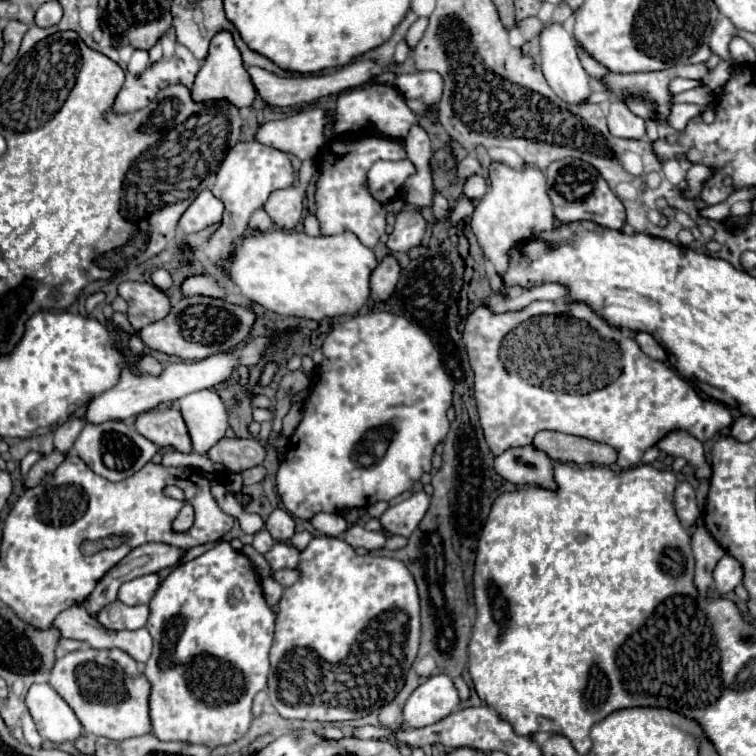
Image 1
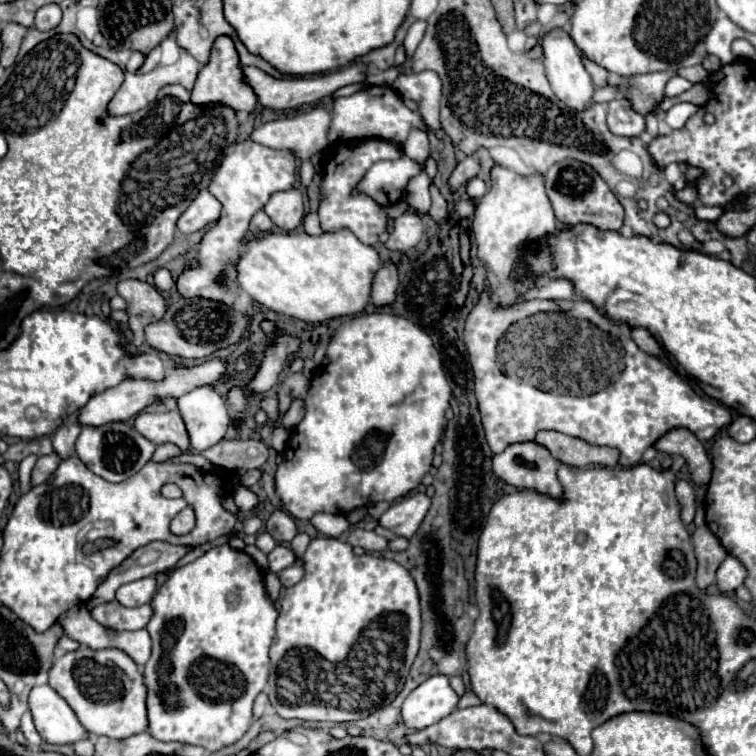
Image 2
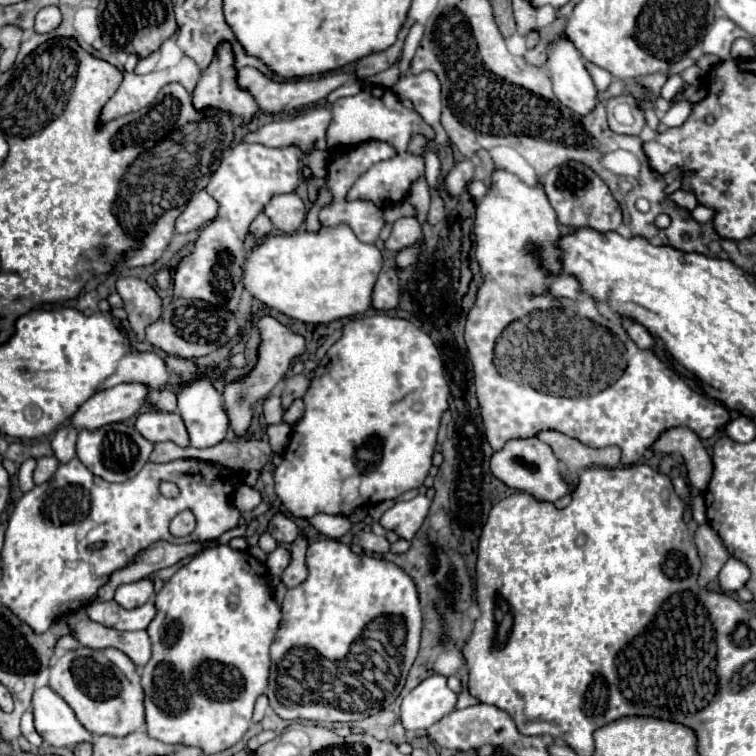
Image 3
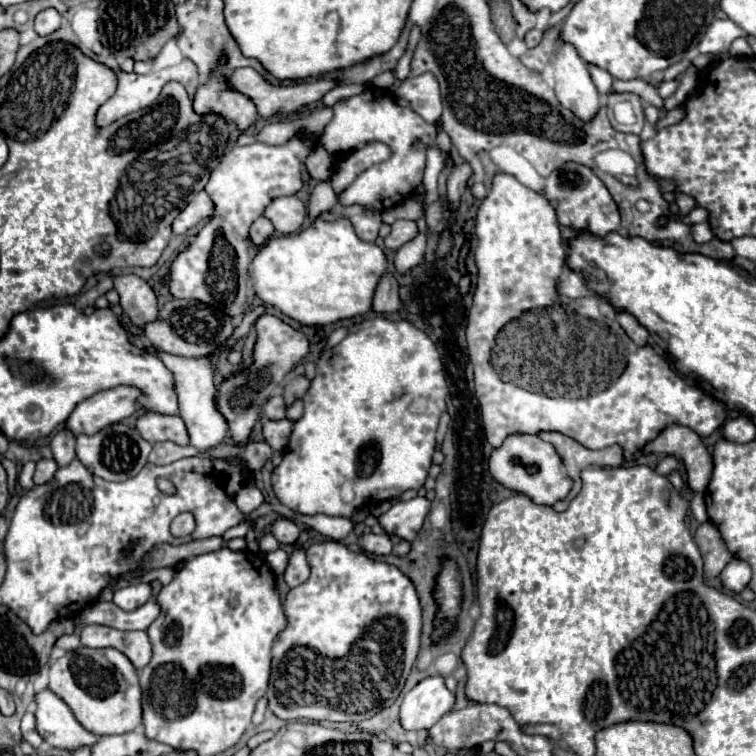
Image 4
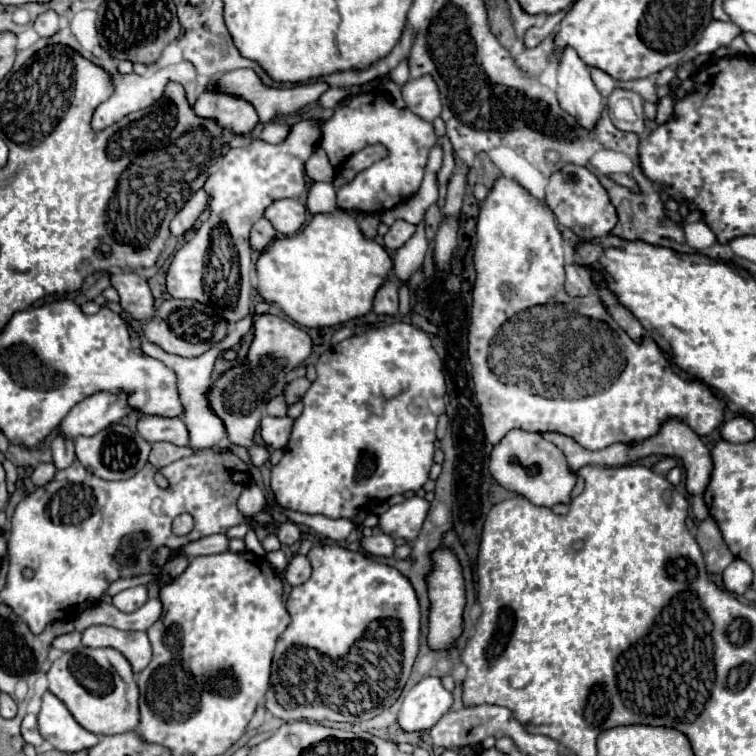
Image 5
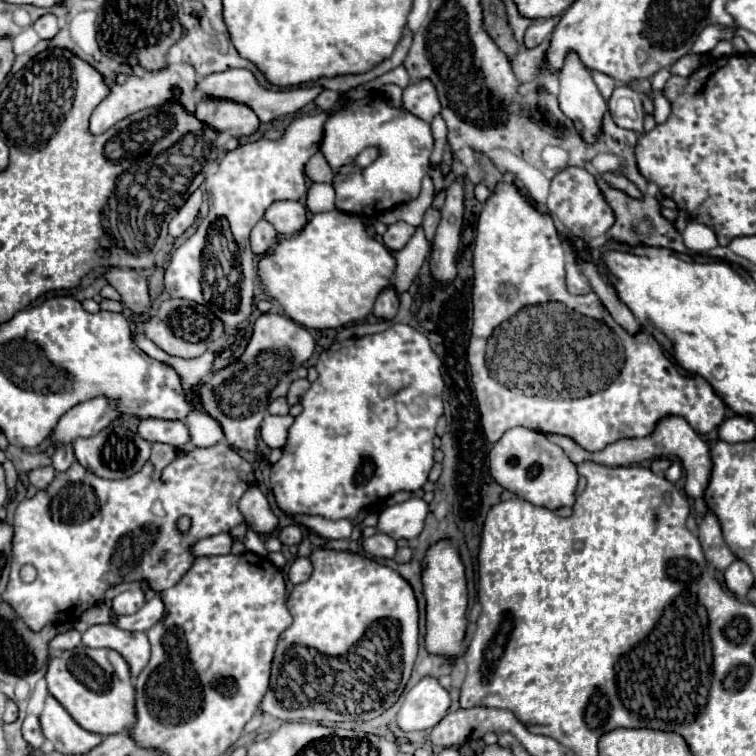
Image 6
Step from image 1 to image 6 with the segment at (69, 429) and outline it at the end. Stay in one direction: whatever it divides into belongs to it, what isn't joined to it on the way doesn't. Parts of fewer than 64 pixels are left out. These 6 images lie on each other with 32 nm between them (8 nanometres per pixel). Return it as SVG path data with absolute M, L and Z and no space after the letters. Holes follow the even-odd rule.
M58 444L54 446L54 454L52 454L52 466L56 472L64 472L72 466L72 462L76 460L72 444Z

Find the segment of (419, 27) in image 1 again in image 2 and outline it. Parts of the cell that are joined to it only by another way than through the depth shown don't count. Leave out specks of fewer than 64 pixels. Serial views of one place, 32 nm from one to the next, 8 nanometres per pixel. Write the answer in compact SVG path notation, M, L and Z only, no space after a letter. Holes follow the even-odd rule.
M416 20L416 22L410 26L410 30L408 30L406 38L404 38L404 46L406 46L406 54L408 54L408 56L414 54L418 42L420 42L422 36L424 36L424 30L426 30L426 22L424 22L424 20Z

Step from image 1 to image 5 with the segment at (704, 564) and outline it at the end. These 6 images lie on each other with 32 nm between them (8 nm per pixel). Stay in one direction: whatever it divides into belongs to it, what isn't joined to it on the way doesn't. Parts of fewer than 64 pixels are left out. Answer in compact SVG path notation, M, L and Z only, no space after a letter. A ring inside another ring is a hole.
M712 518L700 522L696 532L696 542L700 544L700 550L704 554L704 562L710 574L720 574L732 560L732 552L722 540L722 534Z

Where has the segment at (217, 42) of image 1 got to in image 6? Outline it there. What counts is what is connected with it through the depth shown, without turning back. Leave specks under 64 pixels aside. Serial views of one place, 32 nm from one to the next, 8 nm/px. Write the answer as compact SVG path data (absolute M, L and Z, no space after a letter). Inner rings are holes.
M202 96L196 104L196 118L210 124L218 132L228 132L236 138L250 136L260 120L246 104L232 100L216 100L210 96Z

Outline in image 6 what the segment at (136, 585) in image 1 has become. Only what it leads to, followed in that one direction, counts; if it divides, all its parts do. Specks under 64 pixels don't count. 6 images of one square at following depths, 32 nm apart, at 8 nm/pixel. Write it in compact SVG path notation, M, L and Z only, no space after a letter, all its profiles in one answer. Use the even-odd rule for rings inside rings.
M132 588L132 590L126 590L126 592L118 594L116 598L112 598L112 608L118 614L132 614L138 608L142 608L144 602L146 602L144 590L142 588Z

